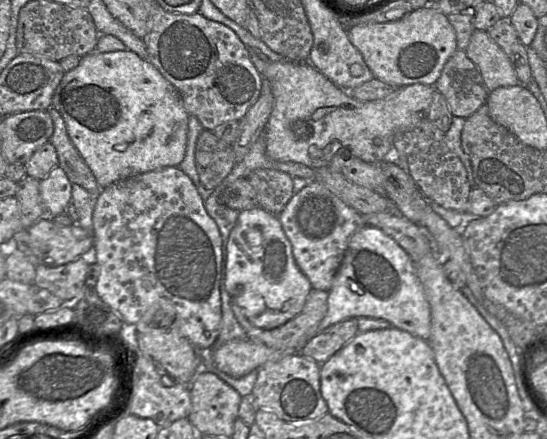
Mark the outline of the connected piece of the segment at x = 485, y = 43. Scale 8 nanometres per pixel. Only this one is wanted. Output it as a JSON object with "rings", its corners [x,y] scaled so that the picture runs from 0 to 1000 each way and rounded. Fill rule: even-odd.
{"rings":[[[867,68],[850,118],[878,159],[892,210],[910,198],[940,196],[951,189],[931,128],[898,89],[890,71]]]}

